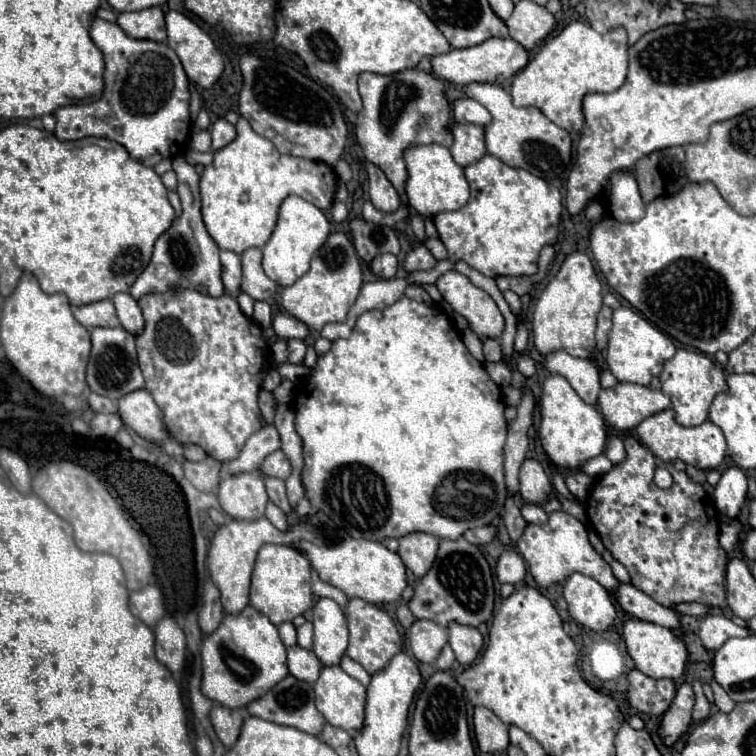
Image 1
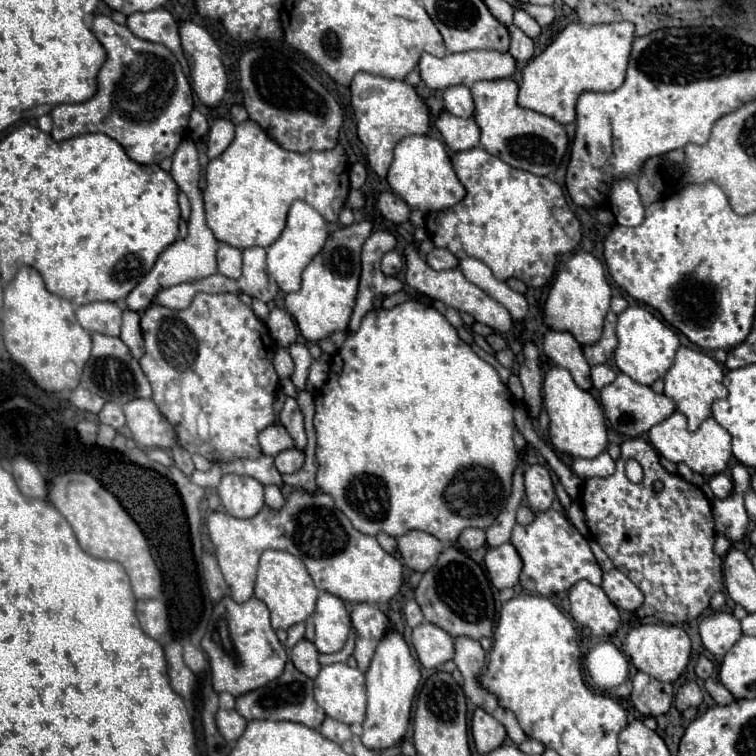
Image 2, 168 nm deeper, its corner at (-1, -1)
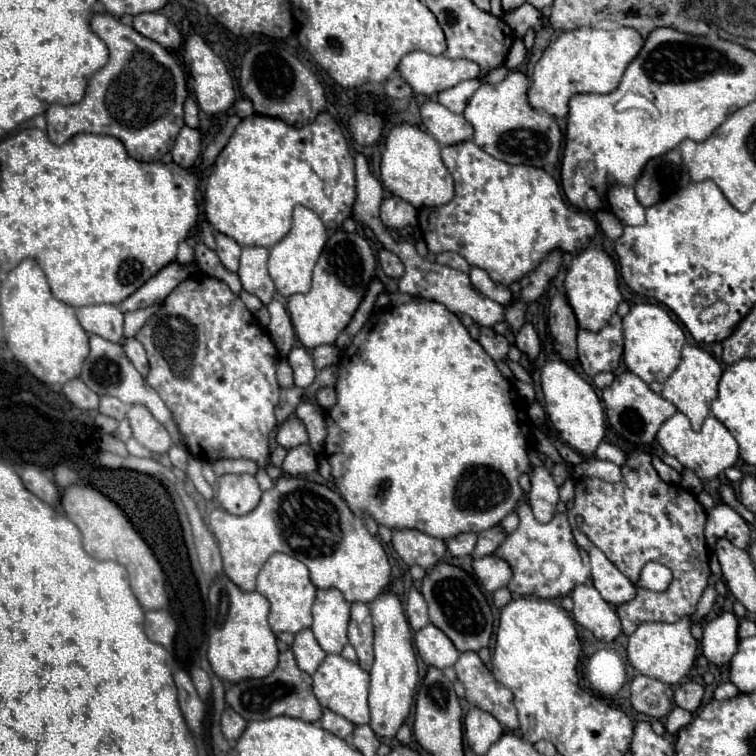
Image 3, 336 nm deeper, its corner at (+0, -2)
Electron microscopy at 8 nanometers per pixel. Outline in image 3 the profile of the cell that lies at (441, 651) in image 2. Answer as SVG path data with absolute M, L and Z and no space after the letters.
M428 624L422 630L418 630L414 634L414 644L424 664L436 666L440 670L454 666L454 662L460 656L460 652L454 648L450 638L442 630L438 630L434 624Z

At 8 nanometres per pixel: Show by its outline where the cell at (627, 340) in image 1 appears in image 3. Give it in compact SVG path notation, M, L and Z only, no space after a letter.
M647 301L632 305L622 324L624 324L624 362L628 370L640 376L646 384L654 380L664 384L668 376L678 368L680 350L686 342L680 324L668 314L664 306Z

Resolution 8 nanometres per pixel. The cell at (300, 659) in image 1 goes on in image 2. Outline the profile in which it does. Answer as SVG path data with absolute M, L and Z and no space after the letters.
M301 639L293 651L291 651L291 661L295 665L297 671L301 671L303 675L315 679L315 675L319 673L319 661L317 661L317 649L313 643L309 643L307 639Z

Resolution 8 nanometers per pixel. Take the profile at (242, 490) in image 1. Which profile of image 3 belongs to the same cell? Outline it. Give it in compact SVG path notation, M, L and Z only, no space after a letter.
M224 474L218 478L218 502L230 514L252 512L262 490L252 474Z

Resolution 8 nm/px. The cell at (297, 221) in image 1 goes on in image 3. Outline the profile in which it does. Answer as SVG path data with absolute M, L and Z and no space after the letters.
M296 206L290 232L284 236L282 242L270 248L270 260L268 260L270 278L274 280L274 286L282 296L288 298L292 294L306 294L310 290L312 268L318 262L318 256L324 250L326 240L328 240L328 232L322 220L318 218L318 214L314 214L306 206Z

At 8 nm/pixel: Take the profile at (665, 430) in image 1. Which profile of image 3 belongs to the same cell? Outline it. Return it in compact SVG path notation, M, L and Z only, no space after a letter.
M676 412L672 418L668 418L662 428L658 430L658 436L656 436L658 444L670 454L674 456L684 468L690 468L694 470L702 480L710 480L710 478L716 478L718 474L722 474L726 468L734 466L736 460L740 458L740 448L738 448L738 442L736 438L728 432L728 428L716 418L716 416L708 416L704 420L704 426L700 432L694 432L692 426L690 426L690 420L682 414L682 412Z

